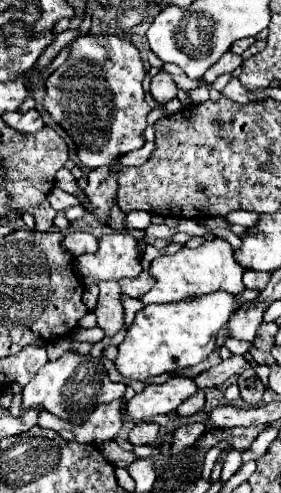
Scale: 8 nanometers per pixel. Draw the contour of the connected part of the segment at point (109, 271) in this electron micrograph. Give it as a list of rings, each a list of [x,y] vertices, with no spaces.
[[[128,232],[102,236],[98,252],[78,256],[74,260],[74,270],[84,280],[84,284],[134,278],[142,272],[138,258],[138,240]]]

